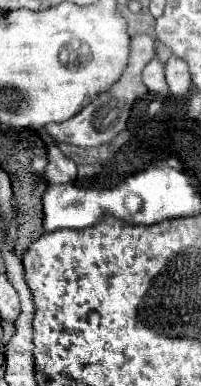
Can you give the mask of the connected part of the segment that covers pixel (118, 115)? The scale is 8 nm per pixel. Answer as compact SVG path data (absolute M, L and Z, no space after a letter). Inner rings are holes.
M135 34L135 36L131 36L131 54L133 54L133 58L129 60L131 64L125 70L125 74L119 78L119 82L115 82L105 94L99 94L89 106L85 106L85 110L77 112L73 118L65 120L61 124L43 126L41 132L45 136L53 138L53 142L65 142L65 144L81 146L81 148L99 146L99 144L105 144L105 142L113 140L125 128L133 102L147 92L145 84L141 82L141 70L153 58L153 54L157 54L155 40L151 36L147 36L147 34Z

